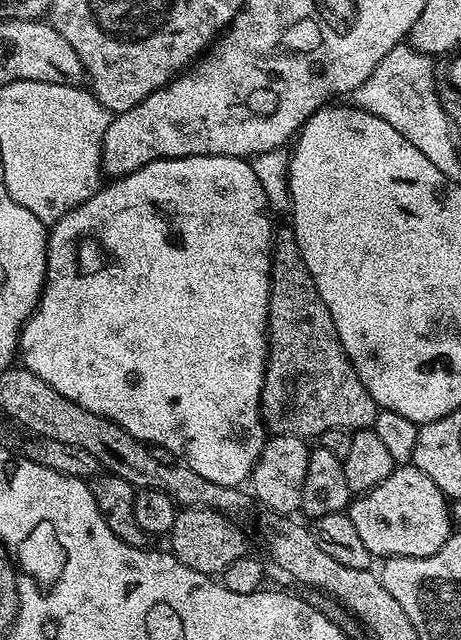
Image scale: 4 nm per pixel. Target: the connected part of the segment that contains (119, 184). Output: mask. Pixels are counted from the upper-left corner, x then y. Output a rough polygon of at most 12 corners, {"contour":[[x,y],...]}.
{"contour":[[161,158],[48,230],[20,362],[212,484],[262,420],[253,165]]}

